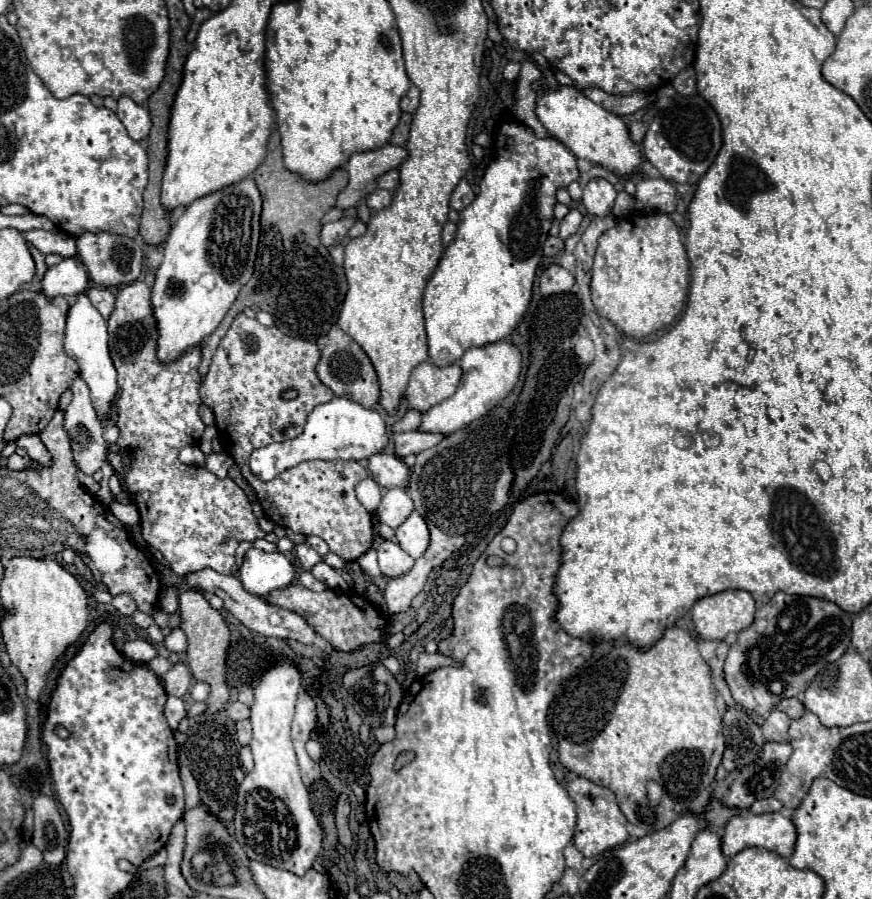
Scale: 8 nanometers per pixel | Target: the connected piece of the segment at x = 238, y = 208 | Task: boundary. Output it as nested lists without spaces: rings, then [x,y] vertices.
[[[251,178],[195,200],[179,216],[167,236],[165,258],[151,292],[159,324],[157,356],[161,362],[173,362],[185,348],[199,344],[219,326],[243,284],[253,276],[259,218],[261,196]]]

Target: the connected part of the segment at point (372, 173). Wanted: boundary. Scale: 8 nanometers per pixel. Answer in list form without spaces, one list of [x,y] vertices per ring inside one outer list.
[[[385,144],[375,150],[353,154],[347,162],[349,182],[339,192],[335,208],[341,208],[341,210],[355,208],[369,194],[369,190],[377,188],[377,182],[375,182],[377,174],[383,174],[385,170],[401,166],[401,162],[407,156],[409,154],[405,148],[393,146],[393,144]]]

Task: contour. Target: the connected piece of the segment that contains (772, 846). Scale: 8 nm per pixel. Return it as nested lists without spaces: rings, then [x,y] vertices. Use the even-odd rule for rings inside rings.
[[[779,812],[759,816],[733,816],[725,824],[721,850],[725,858],[731,858],[743,848],[759,846],[777,852],[783,858],[789,858],[789,854],[793,854],[795,840],[797,832],[793,830],[793,822],[789,822],[789,818]]]

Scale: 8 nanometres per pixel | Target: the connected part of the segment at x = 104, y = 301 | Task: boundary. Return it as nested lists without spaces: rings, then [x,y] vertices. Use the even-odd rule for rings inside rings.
[[[91,286],[87,290],[87,296],[93,302],[93,306],[101,312],[101,316],[109,318],[109,314],[113,312],[113,302],[115,302],[113,292],[109,288],[105,288],[105,286]]]

